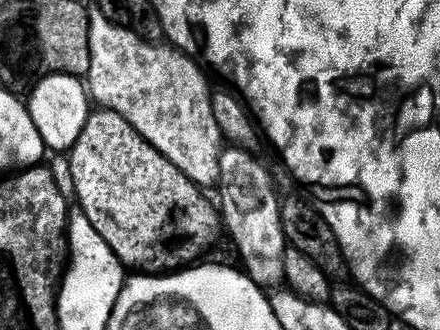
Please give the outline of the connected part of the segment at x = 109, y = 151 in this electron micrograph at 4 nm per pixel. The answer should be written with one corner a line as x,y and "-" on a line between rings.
94,120
87,121
74,146
68,151
70,182
78,197
78,206
90,226
106,241
106,246
126,266
135,266
142,272
174,272
185,263
196,243
190,214
182,203
182,186
170,174
141,162
122,143
118,134

